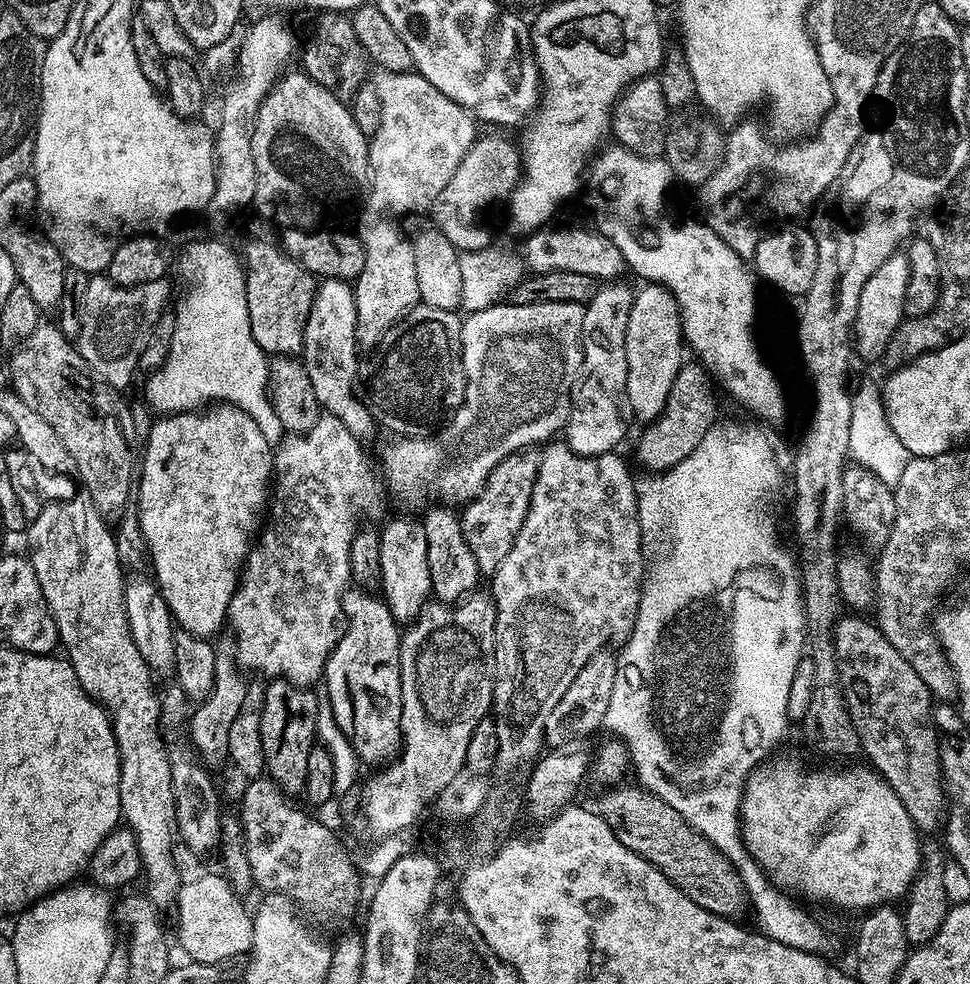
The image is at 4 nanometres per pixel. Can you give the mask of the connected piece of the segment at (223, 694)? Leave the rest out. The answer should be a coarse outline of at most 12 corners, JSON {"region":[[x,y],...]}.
{"region":[[231,635],[215,643],[214,684],[186,724],[205,761],[228,760],[247,692]]}

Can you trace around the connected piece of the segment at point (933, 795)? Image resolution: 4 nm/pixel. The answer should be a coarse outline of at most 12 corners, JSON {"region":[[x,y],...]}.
{"region":[[860,614],[834,629],[863,755],[917,829],[941,827],[934,698]]}

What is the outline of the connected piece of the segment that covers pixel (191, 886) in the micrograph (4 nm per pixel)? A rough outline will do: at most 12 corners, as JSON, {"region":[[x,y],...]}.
{"region":[[222,874],[185,879],[174,905],[189,961],[251,953],[253,913]]}

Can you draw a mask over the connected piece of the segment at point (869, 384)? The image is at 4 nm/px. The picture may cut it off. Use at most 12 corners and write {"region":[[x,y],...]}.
{"region":[[866,376],[852,392],[851,459],[896,487],[912,457]]}

